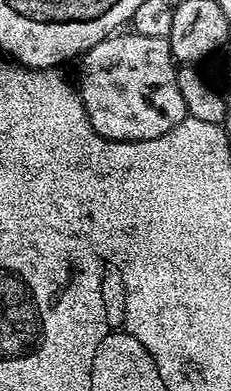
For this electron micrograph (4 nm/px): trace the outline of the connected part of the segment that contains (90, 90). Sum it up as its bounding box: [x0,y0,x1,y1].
[79,33,186,143]

